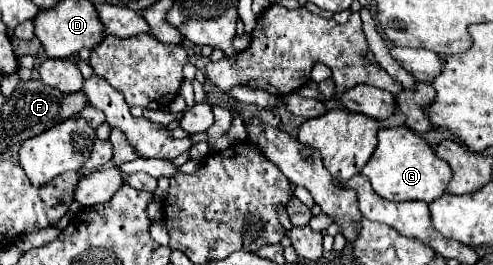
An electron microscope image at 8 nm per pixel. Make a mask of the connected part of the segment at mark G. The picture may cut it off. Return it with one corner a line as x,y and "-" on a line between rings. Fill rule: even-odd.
407,127
381,129
377,133
377,149
359,171
369,179
373,191
387,201
425,201
431,203
441,197
451,179
451,167
439,159
425,139

